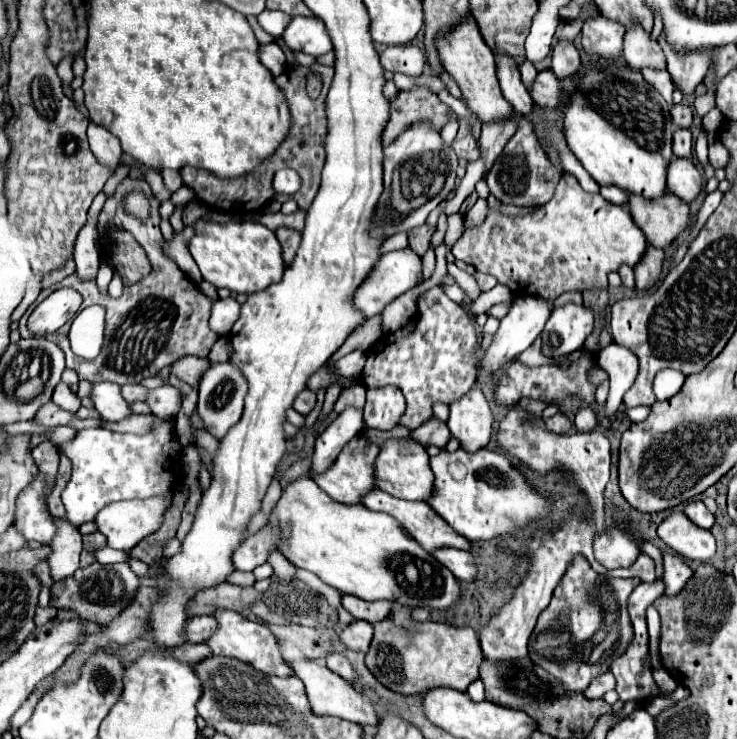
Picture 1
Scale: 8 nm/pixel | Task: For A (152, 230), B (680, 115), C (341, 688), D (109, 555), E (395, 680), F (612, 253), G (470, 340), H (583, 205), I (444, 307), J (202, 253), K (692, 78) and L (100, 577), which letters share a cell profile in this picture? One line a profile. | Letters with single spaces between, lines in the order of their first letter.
A
B
C
D
E
F H
G I
J
K
L

